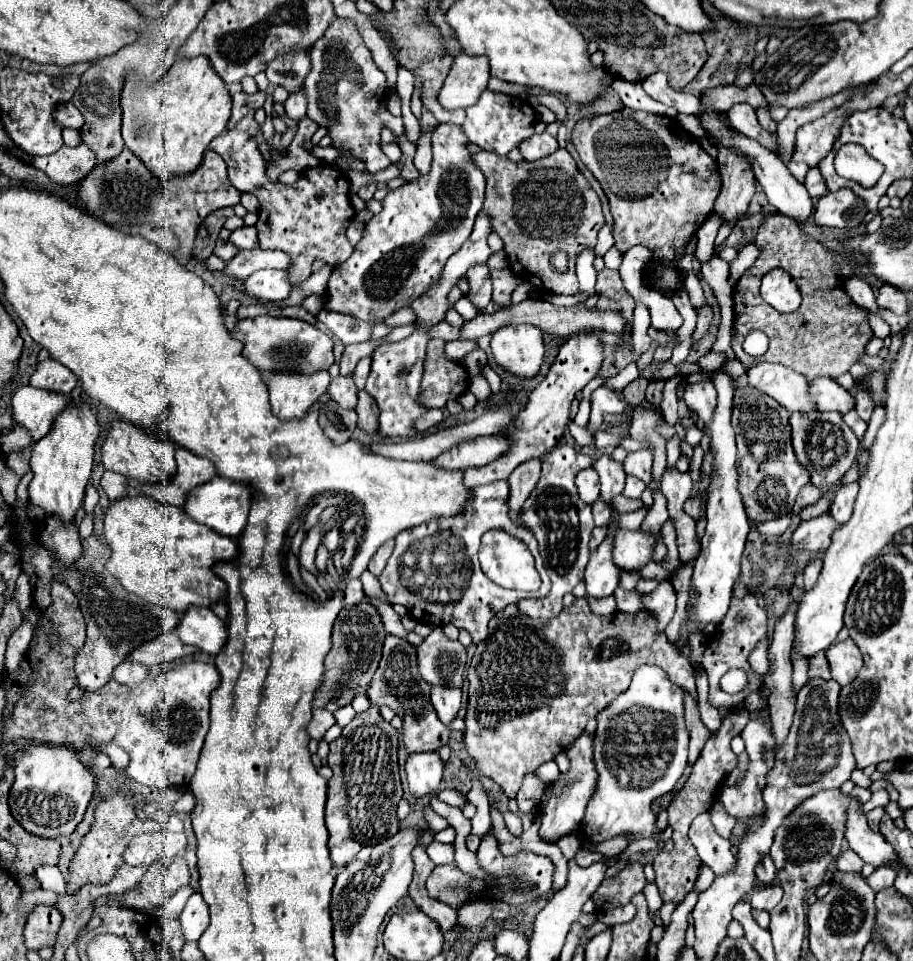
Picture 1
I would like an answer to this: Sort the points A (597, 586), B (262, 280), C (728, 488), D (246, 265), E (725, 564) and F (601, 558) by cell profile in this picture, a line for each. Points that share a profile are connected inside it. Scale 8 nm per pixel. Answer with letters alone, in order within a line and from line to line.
A F
B
C E
D

